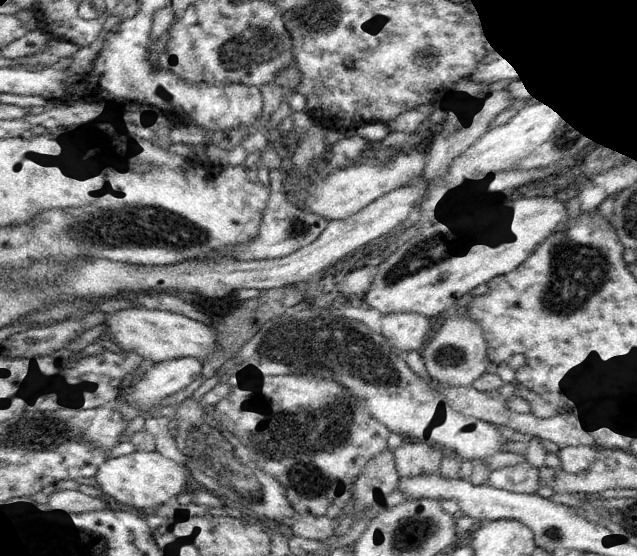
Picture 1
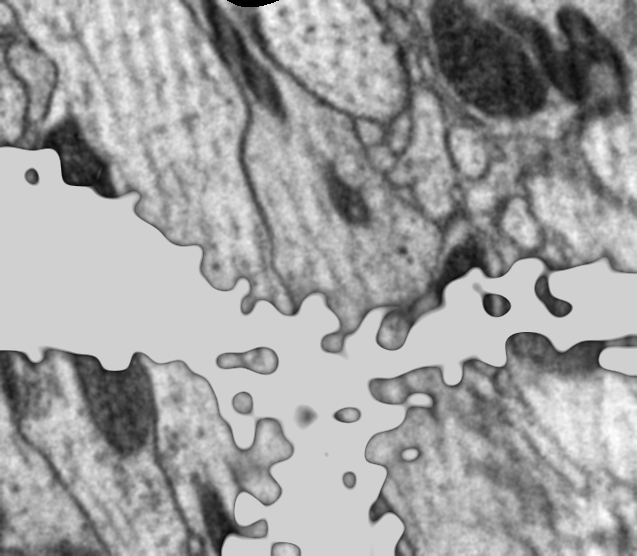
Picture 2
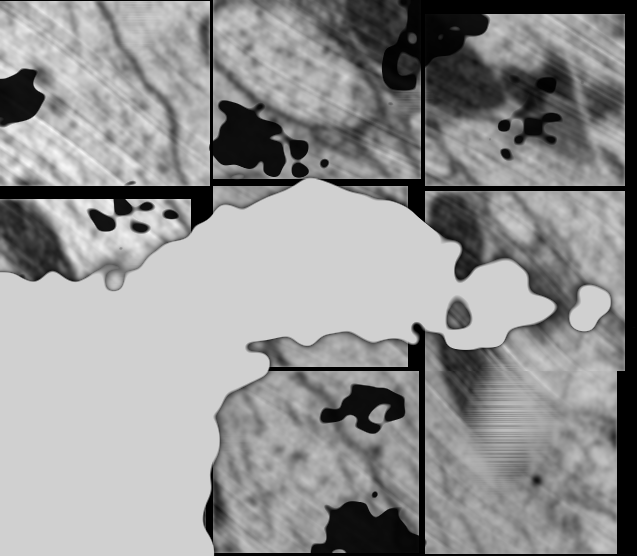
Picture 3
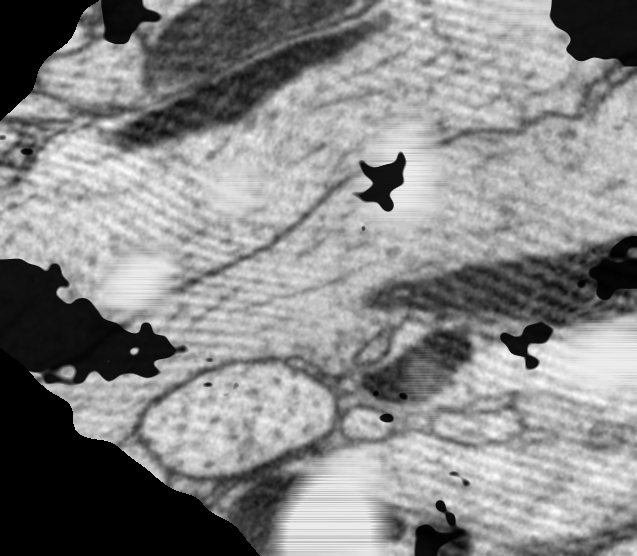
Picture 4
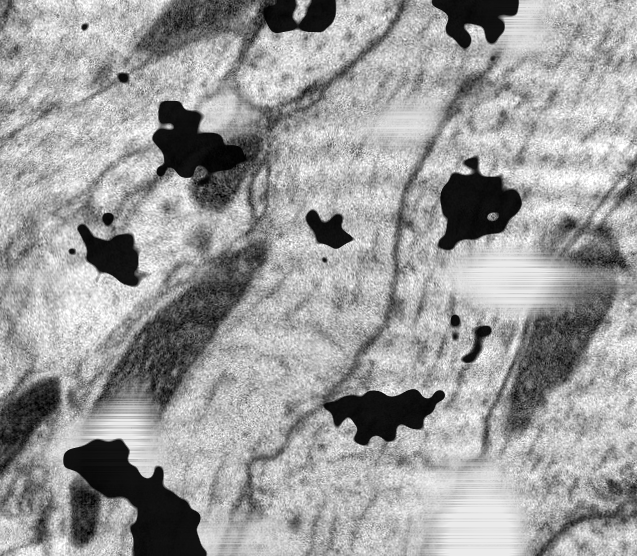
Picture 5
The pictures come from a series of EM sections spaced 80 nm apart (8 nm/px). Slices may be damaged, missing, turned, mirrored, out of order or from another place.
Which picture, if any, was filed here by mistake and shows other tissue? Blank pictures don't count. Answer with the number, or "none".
1

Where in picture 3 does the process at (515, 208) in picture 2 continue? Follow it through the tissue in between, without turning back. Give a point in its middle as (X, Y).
(505, 209)

